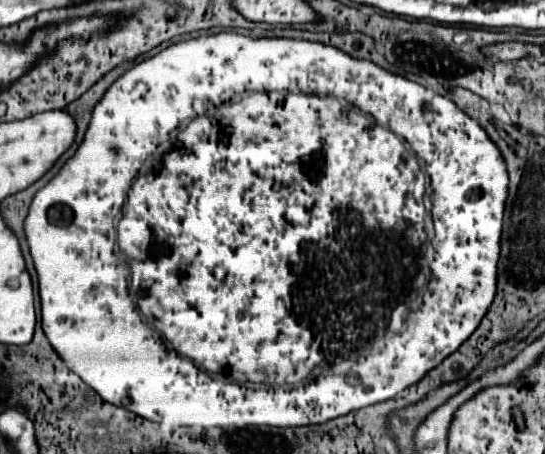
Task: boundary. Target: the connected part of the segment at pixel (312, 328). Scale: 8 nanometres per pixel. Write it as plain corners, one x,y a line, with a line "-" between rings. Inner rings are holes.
221,32
221,34
199,36
179,44
171,44
169,48
161,50
153,58
135,64
131,70
127,70
119,80
111,84
111,88
105,92
101,102
95,106
89,130
75,156
61,168
61,172
45,188
37,192
37,196
31,202
31,210
25,220
25,232
35,262
35,270
39,274
39,296
43,308
45,336
49,338
49,342
53,344
61,360
67,364
67,368
73,370
87,386
91,386
105,402
123,406
129,412
135,412
137,416
153,422
165,422
173,426
203,426
203,428
323,424
331,418
393,398
401,390
419,382
431,368
435,368
443,358
455,352
475,332
475,328
479,326
481,318
485,316
487,308
495,298
495,282
497,282
497,266
493,260
495,232
499,232
497,234
499,236
497,262
499,262
503,206
507,200
507,190
503,182
505,178
507,178
507,170
499,148
489,140
485,130
475,120
471,120
465,112
461,112
455,104
451,104
449,98
443,98
433,90
425,90
415,82
391,74
375,66
373,62
355,60
349,54
339,52
337,48
325,46
321,42
287,40
287,38
249,38
237,32
-
343,102
357,108
355,114
351,116
353,122
343,112
-
403,140
413,148
415,154
-
425,174
429,176
429,186
433,190
433,210
431,210
435,218
433,242
431,242
431,234
427,232
427,224
425,224
427,212
421,200
421,196
427,190
-
119,212
123,216
115,226
-
115,242
119,242
121,254
131,258
131,264
125,264
119,258
115,250
-
431,244
433,244
433,248
429,250
433,258
433,262
429,264
431,280
421,296
421,308
409,312
405,320
407,328
401,334
391,336
387,340
385,336
387,336
391,310
395,310
395,306
407,298
413,278
425,266
423,250
-
145,252
147,252
147,262
141,262
143,266
139,272
133,268
133,264
139,264
139,260
145,258
-
131,268
133,268
133,280
137,282
135,288
137,304
129,294
-
141,314
149,320
151,326
141,320
-
317,368
321,368
321,372
315,378
325,378
325,374
331,376
333,372
335,374
343,372
343,382
325,382
325,380
311,382
311,376
315,374

